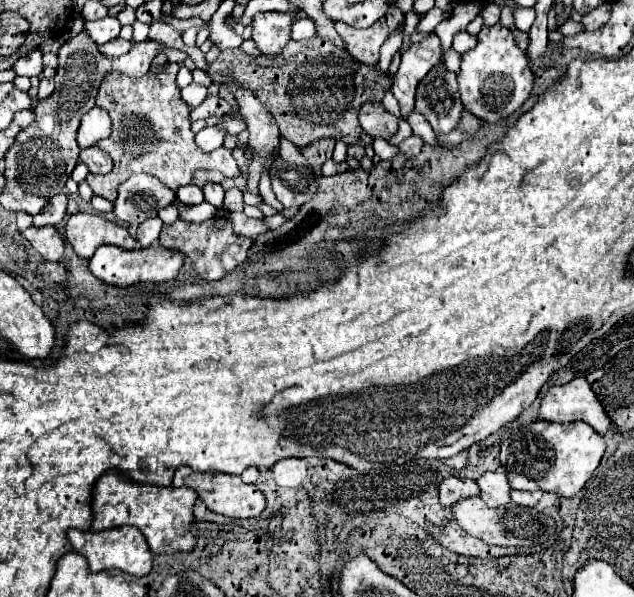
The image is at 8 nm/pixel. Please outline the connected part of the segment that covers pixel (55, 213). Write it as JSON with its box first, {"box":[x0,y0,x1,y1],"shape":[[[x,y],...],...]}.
{"box":[34,194,68,226],"shape":[[[58,194],[54,196],[44,208],[40,214],[34,216],[34,226],[56,226],[58,222],[64,220],[66,216],[66,204],[68,204],[68,196],[66,194]]]}

